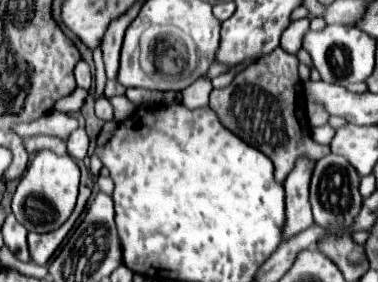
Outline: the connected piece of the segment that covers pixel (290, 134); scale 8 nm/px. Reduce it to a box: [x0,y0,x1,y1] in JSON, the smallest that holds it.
[210,48,330,182]

